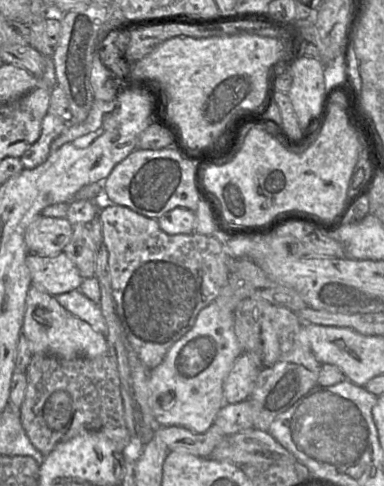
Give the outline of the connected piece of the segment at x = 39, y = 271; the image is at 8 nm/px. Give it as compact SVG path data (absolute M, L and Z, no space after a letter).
M29 252L26 264L32 285L53 296L79 289L83 281L77 267L65 252L54 257L39 256Z

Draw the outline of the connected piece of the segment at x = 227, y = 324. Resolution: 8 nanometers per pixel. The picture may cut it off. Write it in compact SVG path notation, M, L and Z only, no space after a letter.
M215 301L203 308L193 327L170 347L162 362L150 371L149 404L156 421L161 426L181 426L195 433L206 432L226 404L224 382L241 354L234 313L221 310Z

